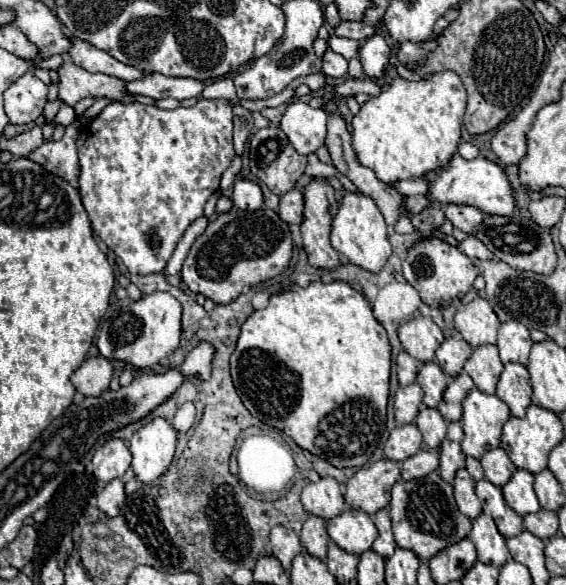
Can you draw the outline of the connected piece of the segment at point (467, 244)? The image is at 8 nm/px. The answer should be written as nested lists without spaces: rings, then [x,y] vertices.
[[[472,235],[466,241],[458,243],[458,249],[462,253],[466,253],[470,259],[484,259],[484,261],[492,261],[494,259],[494,255],[486,249],[486,245],[476,241],[476,237],[472,237]]]

